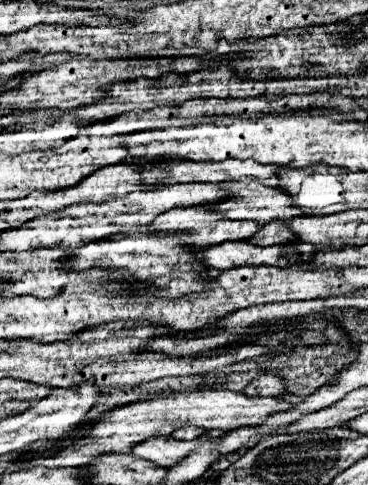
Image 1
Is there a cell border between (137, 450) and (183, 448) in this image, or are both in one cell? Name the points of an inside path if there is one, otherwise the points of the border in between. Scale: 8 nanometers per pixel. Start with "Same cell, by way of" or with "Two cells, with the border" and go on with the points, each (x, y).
Same cell, by way of (160, 453)

